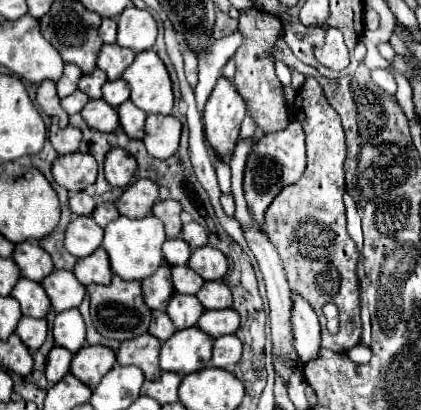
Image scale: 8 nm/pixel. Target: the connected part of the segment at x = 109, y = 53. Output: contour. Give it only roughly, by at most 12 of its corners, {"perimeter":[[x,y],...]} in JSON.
{"perimeter":[[103,45],[97,59],[109,79],[119,79],[133,63],[131,49]]}

